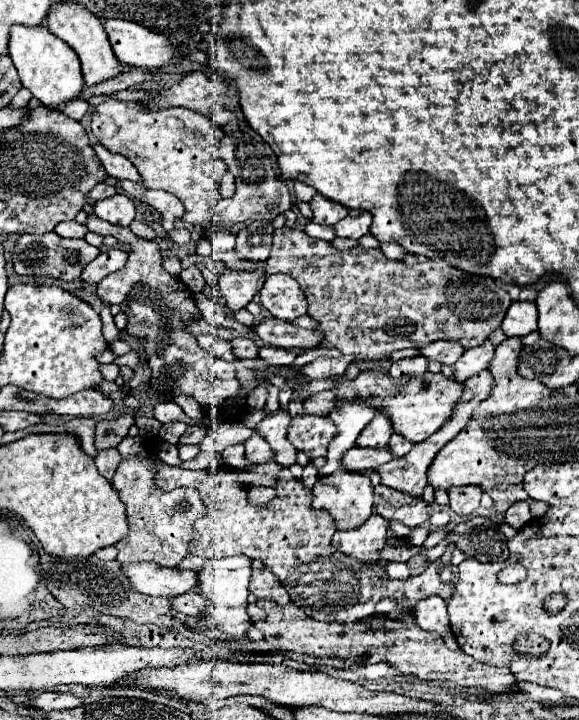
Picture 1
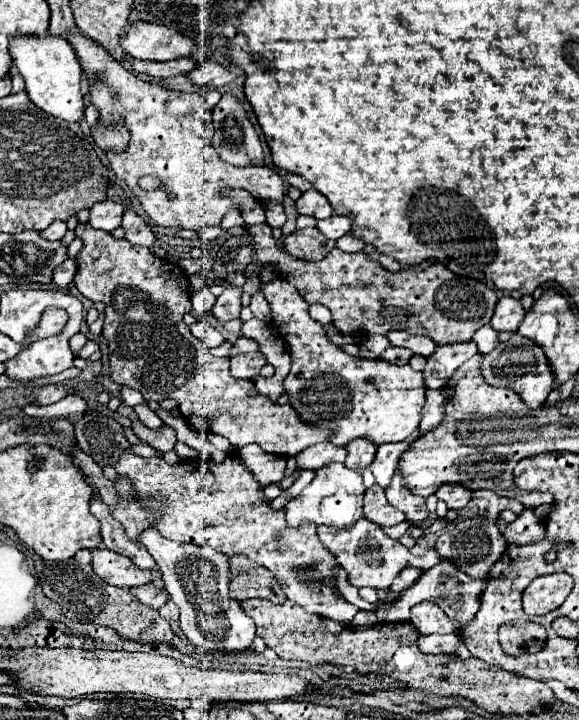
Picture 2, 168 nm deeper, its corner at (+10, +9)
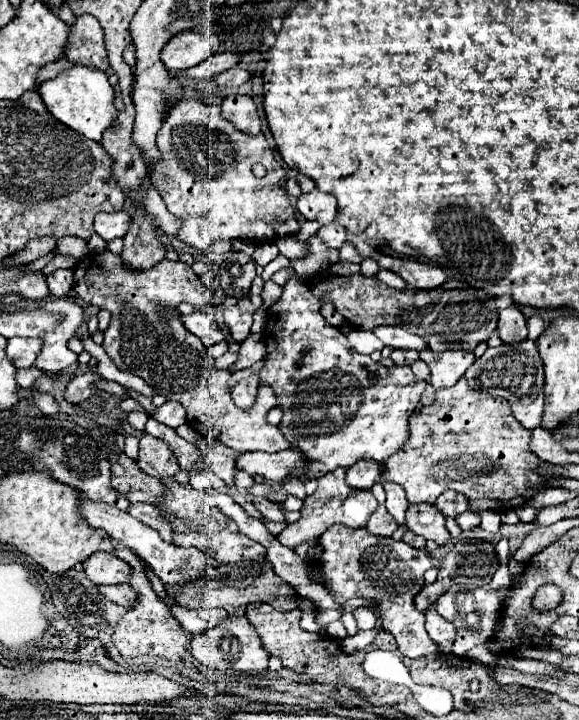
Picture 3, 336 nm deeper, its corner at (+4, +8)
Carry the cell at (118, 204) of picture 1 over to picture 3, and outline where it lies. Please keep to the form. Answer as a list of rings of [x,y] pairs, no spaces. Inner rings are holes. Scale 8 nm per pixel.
[[[114,212],[114,214],[98,214],[94,218],[94,230],[106,240],[114,240],[114,238],[124,238],[124,234],[130,228],[130,214],[126,212]]]

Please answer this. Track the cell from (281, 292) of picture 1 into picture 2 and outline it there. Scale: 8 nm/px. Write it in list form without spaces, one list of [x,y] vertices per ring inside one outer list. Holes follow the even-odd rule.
[[[280,277],[262,281],[260,289],[270,303],[272,321],[278,325],[274,327],[276,333],[288,343],[292,371],[284,379],[284,389],[290,395],[290,405],[300,417],[316,425],[332,427],[332,443],[336,445],[346,445],[356,437],[366,437],[376,445],[396,443],[404,441],[418,429],[422,407],[426,403],[422,371],[414,371],[410,365],[382,365],[382,359],[346,355],[338,345],[326,339],[320,323],[310,319],[308,303],[292,285],[288,285],[288,281]]]

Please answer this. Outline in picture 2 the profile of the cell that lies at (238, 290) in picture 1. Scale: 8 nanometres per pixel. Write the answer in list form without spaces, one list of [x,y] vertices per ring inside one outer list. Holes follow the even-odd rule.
[[[224,285],[222,295],[216,299],[216,305],[212,309],[214,317],[222,319],[222,321],[230,321],[230,319],[238,319],[240,315],[240,295],[242,289],[234,287],[234,285]]]

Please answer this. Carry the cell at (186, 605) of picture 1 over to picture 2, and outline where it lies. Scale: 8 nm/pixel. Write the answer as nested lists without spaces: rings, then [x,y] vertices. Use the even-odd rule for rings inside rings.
[[[148,583],[148,585],[144,585],[144,587],[134,587],[134,589],[130,589],[136,597],[138,597],[138,601],[140,603],[146,603],[146,605],[152,605],[154,609],[160,609],[162,605],[166,605],[168,603],[168,593],[166,593],[166,589],[164,587],[154,587],[154,583]]]

